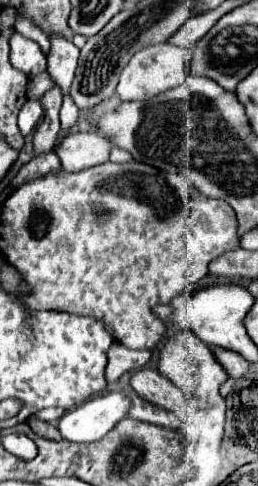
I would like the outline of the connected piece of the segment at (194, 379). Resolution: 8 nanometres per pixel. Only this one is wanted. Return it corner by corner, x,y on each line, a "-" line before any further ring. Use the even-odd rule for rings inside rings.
192,331
176,333
160,351
158,371
172,383
176,383
186,395
186,419
182,419
182,431
188,439
188,461
202,461
202,465
222,465
220,445
224,435
226,405
218,389
228,379
228,375
224,367
216,361
214,351
206,343
202,343

